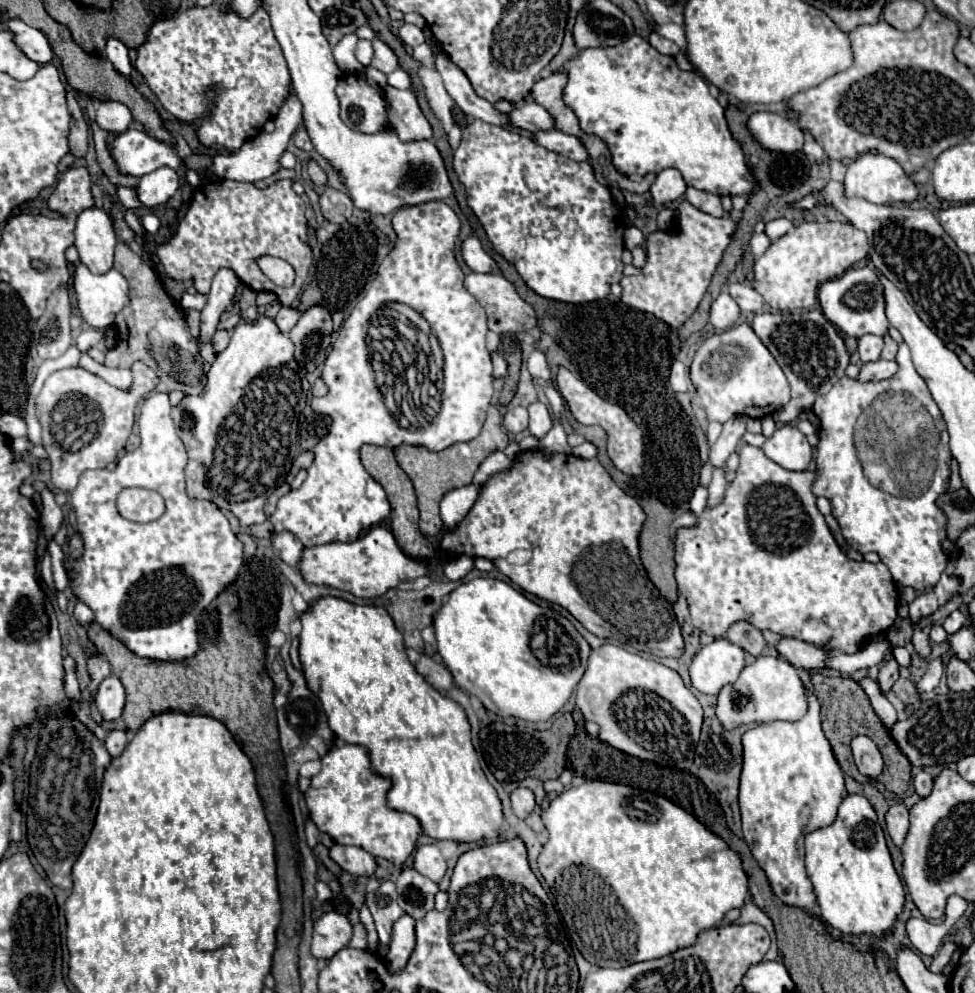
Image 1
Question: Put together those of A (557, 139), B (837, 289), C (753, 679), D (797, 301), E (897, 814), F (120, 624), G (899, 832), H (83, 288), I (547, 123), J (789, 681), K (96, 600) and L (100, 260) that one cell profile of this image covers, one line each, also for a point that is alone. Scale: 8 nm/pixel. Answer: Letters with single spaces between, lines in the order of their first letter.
A
B
C J
D
E G
F K
H
I
L

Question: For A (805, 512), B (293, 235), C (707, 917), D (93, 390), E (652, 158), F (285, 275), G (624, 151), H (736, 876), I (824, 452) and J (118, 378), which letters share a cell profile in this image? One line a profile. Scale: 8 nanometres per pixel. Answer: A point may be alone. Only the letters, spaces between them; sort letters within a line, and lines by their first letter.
A
B
C H
D
E G
F
I
J

